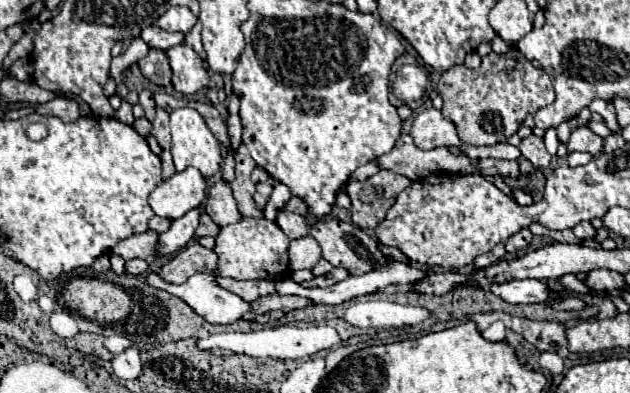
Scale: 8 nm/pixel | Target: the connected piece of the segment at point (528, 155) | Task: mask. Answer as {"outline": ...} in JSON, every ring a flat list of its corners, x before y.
{"outline":[[530,134,528,138,522,138,522,142,520,142,518,148,520,148,522,156,524,156,526,160,530,160,536,168,548,168,548,166,550,166,550,158,552,158,552,156,546,152,542,138]]}

